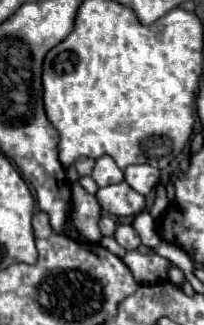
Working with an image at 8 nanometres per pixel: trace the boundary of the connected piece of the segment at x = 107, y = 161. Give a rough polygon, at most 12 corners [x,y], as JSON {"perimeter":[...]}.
{"perimeter":[[112,157],[96,159],[92,179],[98,187],[120,183],[124,173]]}

